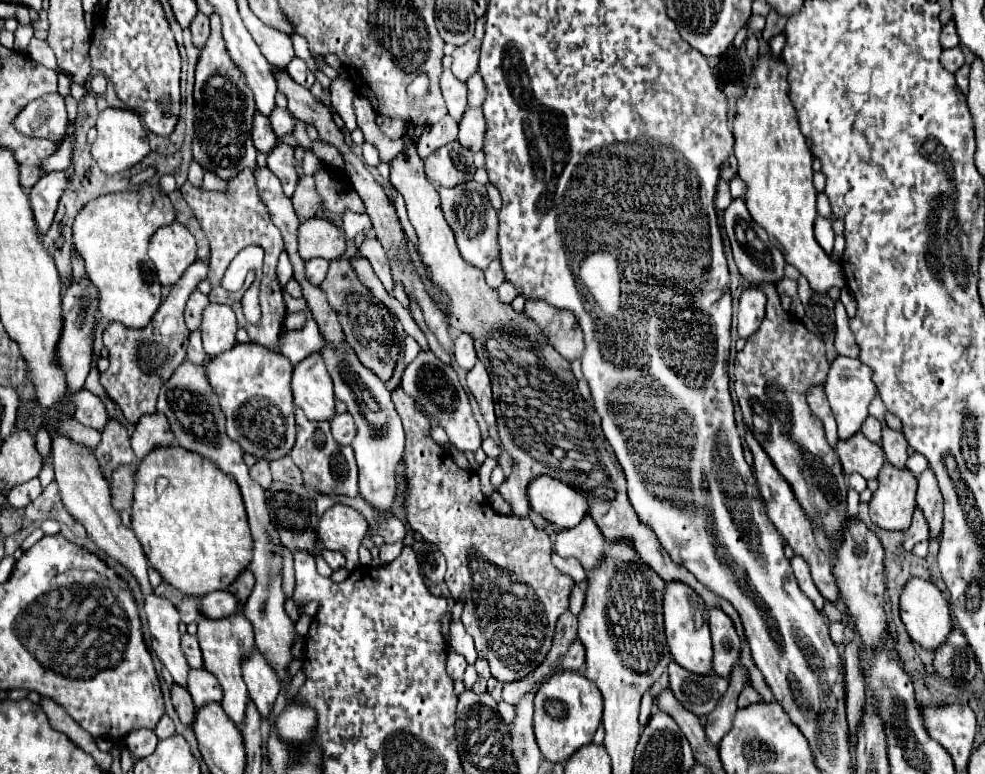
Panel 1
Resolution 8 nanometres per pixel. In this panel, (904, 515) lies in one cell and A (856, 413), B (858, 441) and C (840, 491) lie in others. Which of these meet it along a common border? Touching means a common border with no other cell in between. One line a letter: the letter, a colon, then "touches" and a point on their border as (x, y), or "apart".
A: apart
B: touches (881, 470)
C: apart

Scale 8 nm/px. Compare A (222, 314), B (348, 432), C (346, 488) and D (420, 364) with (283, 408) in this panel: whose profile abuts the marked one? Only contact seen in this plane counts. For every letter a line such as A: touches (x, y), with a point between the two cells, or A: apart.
A: touches (223, 352)
B: apart
C: touches (295, 429)
D: apart

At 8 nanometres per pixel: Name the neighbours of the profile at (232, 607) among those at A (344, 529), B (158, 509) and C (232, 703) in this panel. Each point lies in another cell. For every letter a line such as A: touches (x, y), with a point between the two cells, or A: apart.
A: apart
B: touches (212, 591)
C: touches (219, 618)

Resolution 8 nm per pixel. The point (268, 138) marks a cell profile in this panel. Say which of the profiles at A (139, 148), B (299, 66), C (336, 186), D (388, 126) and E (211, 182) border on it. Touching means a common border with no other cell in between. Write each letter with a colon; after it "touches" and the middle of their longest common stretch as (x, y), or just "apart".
A: apart
B: apart
C: apart
D: apart
E: apart

